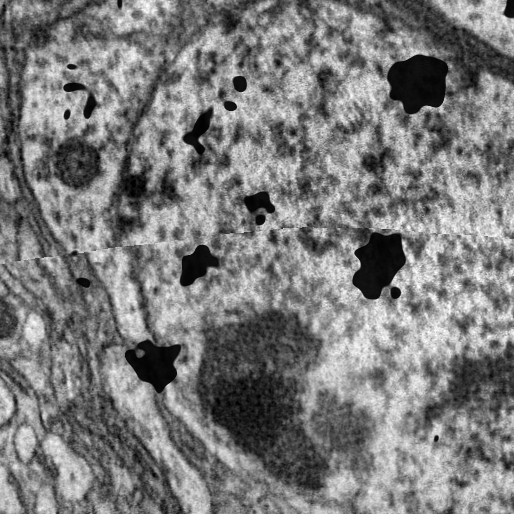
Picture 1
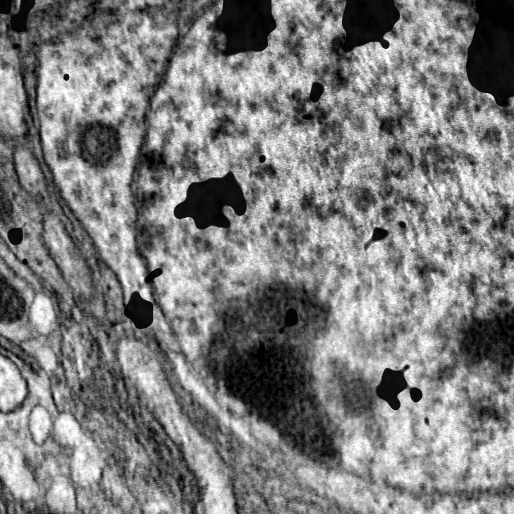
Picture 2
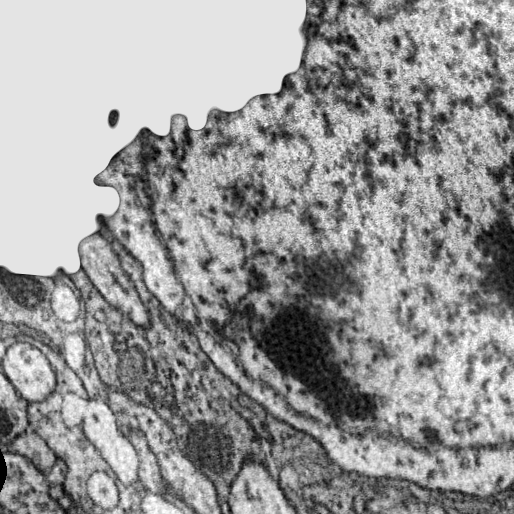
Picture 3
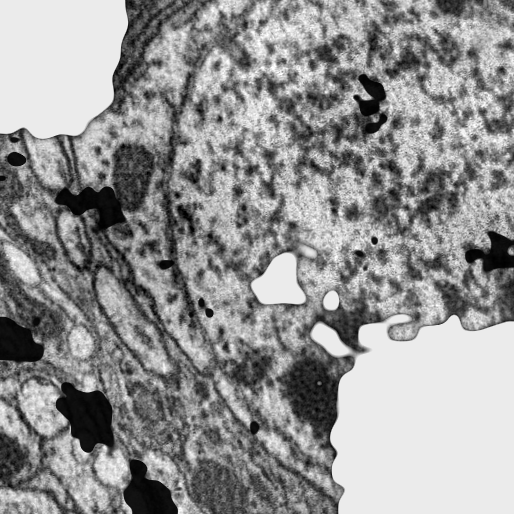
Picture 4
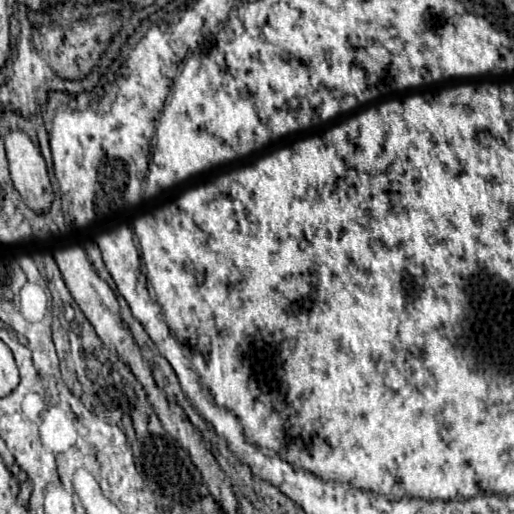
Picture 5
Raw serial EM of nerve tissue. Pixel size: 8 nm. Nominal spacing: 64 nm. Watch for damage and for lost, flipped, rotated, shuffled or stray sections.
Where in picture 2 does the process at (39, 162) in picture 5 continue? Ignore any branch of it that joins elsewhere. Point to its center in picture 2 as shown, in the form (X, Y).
(0, 60)

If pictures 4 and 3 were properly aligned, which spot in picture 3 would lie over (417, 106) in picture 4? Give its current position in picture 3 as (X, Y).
(391, 57)

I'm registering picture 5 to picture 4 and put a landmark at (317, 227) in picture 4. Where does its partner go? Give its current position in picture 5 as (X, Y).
(277, 197)

